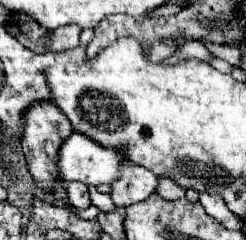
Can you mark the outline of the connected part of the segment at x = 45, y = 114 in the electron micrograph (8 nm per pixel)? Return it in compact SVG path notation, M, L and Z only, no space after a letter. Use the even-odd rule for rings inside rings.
M36 101L30 107L26 107L26 113L22 115L22 137L20 137L20 145L28 163L28 169L34 177L34 181L48 193L54 187L58 187L56 183L58 179L58 171L56 171L56 153L62 145L62 141L72 133L72 127L66 119L66 115L52 103L52 101Z

